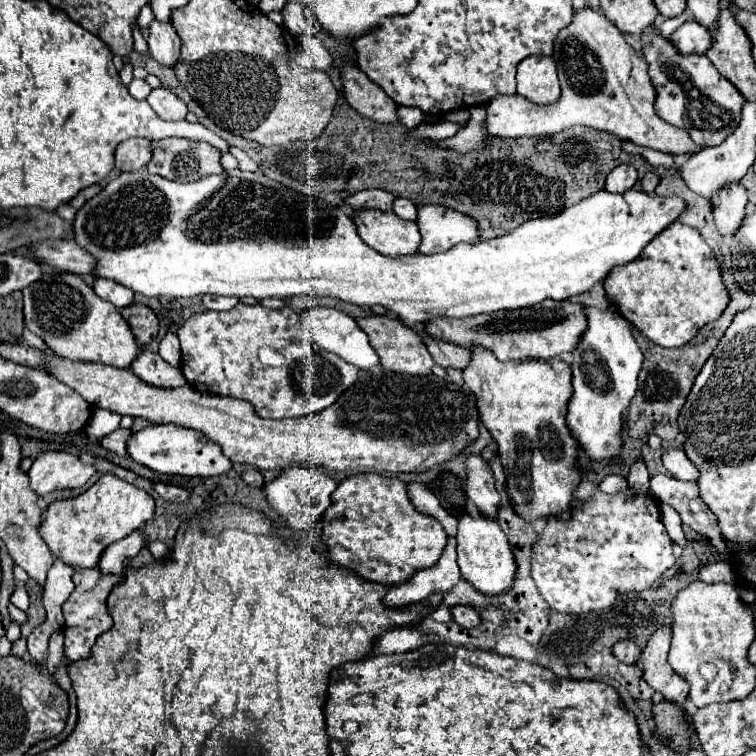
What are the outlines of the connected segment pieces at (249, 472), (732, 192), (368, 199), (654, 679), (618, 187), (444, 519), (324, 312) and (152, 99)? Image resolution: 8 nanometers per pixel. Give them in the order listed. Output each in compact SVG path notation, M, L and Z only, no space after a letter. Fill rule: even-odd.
M247 468L245 472L243 472L243 482L247 484L247 486L255 486L255 488L261 488L263 484L265 484L265 480L263 480L263 476L261 476L261 472L259 470L255 470L255 468Z
M729 184L725 186L719 196L717 196L717 208L713 210L715 214L715 224L721 236L733 236L745 218L745 204L747 204L747 192L739 184Z
M363 190L357 192L353 196L349 196L345 202L353 208L353 210L361 210L361 208L377 208L377 210L391 210L393 200L397 196L393 192L387 190Z
M669 624L659 628L647 642L647 648L641 654L643 660L643 670L645 670L645 682L663 694L663 698L683 710L683 718L689 718L687 712L687 694L689 694L689 684L673 672L673 668L667 662L667 652L669 652L669 642L671 642L671 628Z
M619 164L613 168L605 180L605 190L613 194L623 194L623 190L633 188L637 182L637 170L631 164Z
M419 482L407 484L407 490L409 490L409 496L411 496L411 500L413 500L413 504L415 504L415 508L417 508L419 512L435 516L435 518L441 522L441 526L445 528L445 532L447 532L449 536L455 536L455 534L457 534L457 518L453 518L453 516L439 504L439 500L435 498L435 494L433 494L431 490L427 490L427 488L425 488L423 484L419 484Z
M317 306L311 310L305 310L303 314L303 334L313 338L323 350L333 352L337 356L341 356L345 362L355 364L361 370L369 370L373 366L379 364L379 356L373 350L373 346L369 344L367 334L359 328L359 324L355 322L355 318L351 318L349 314L337 310L337 308L327 308L327 306Z
M155 88L147 96L149 106L153 112L163 120L185 120L187 106L183 100L179 100L171 90L167 88Z

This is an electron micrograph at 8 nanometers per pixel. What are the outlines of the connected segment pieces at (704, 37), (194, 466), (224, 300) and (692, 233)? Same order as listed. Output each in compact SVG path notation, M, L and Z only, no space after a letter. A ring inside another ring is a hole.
M691 20L673 32L669 42L677 48L679 54L705 54L711 48L711 34L705 26Z
M155 424L133 432L127 442L127 456L155 472L179 476L219 476L227 474L233 466L229 458L221 454L221 448L215 442L209 442L205 434L173 424Z
M205 294L203 298L201 298L201 302L203 302L203 306L207 308L207 310L231 310L239 300L237 298L233 298L233 296L211 296L211 294Z
M673 222L673 226L667 226L663 234L653 238L641 252L641 258L617 266L617 270L605 278L603 288L611 306L637 326L641 334L663 348L677 348L689 342L693 334L715 320L729 302L713 250L697 230L681 222Z

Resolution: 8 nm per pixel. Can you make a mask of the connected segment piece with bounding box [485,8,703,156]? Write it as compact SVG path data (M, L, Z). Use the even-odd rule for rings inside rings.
M593 8L575 12L573 22L563 28L555 40L553 58L559 70L563 90L561 98L555 104L529 108L529 100L523 96L499 94L497 98L493 98L493 102L485 104L485 124L489 136L549 136L581 124L595 130L607 130L617 138L625 138L639 146L647 146L673 156L695 154L699 148L703 148L689 138L687 130L669 126L663 118L657 116L657 92L649 78L647 60L625 42L621 30L601 12Z

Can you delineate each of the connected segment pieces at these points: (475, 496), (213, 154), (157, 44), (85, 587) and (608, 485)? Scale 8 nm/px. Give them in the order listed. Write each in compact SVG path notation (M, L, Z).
M469 456L467 458L467 484L465 484L465 492L469 496L469 500L477 506L479 514L489 518L489 520L497 520L497 506L501 502L499 492L493 486L493 474L491 468L483 462L481 456Z
M165 138L153 142L153 158L147 164L151 174L169 180L193 182L211 174L221 174L221 152L207 142L187 138Z
M151 22L149 28L149 52L151 56L163 64L173 68L179 60L179 36L171 24L165 22Z
M87 568L87 570L77 570L73 574L73 584L75 590L63 604L63 614L65 614L63 634L65 634L65 654L69 660L77 662L81 658L87 658L95 640L113 626L113 620L107 614L107 596L117 584L121 584L121 576L101 574L95 568Z
M609 474L609 476L605 476L605 478L599 482L597 488L599 488L601 492L615 494L615 492L621 492L621 490L627 488L627 480L625 480L623 476L619 476L619 474Z

